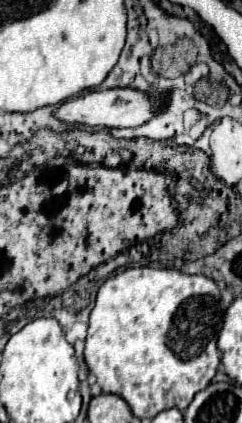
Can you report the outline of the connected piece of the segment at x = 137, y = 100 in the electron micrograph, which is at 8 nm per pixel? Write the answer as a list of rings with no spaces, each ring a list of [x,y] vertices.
[[[113,88],[113,90],[99,90],[99,92],[87,92],[79,98],[63,102],[53,116],[65,124],[83,124],[91,128],[133,128],[147,122],[153,114],[157,114],[159,108],[155,106],[155,98],[147,92],[131,90],[131,88]]]

